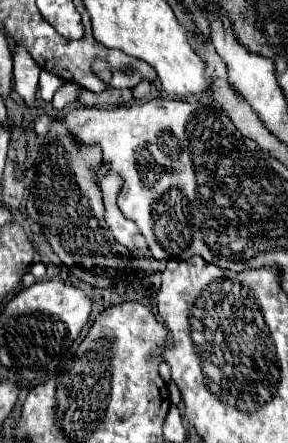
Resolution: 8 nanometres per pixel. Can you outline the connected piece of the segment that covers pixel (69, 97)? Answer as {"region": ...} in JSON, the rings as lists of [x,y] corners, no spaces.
{"region":[[[63,83],[63,87],[55,93],[51,103],[55,109],[63,109],[69,103],[75,103],[79,99],[79,95],[81,95],[81,87],[75,87],[73,83]]]}

